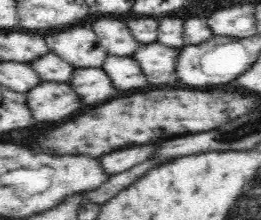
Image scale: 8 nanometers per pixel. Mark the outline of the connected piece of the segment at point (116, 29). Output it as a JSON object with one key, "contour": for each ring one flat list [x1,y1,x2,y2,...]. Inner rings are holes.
{"contour":[[101,19,91,25,97,33,101,45,117,57,131,57,131,53,137,51,139,43,127,29,128,25,119,19]]}

